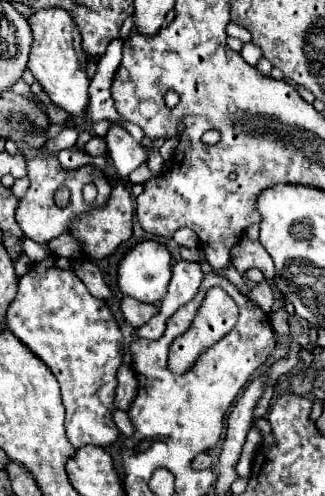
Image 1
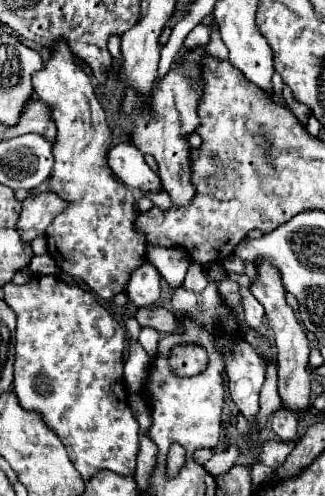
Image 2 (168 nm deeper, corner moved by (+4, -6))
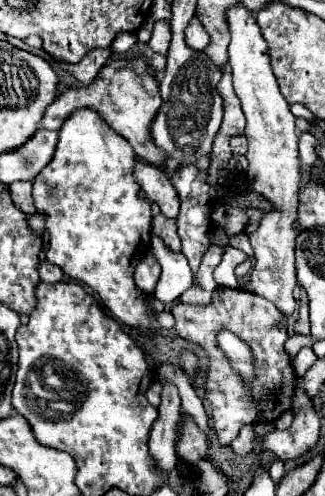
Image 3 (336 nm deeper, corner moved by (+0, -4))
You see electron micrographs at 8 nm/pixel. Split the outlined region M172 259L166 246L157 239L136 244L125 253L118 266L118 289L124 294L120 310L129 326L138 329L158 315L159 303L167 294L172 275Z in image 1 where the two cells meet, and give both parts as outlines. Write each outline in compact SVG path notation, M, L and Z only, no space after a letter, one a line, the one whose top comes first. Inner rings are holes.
M157 239L136 244L125 253L118 266L118 289L141 303L159 304L167 294L172 275L172 259L166 246Z
M127 296L123 297L120 310L129 326L138 329L151 320L153 316L158 315L159 304L141 303Z

